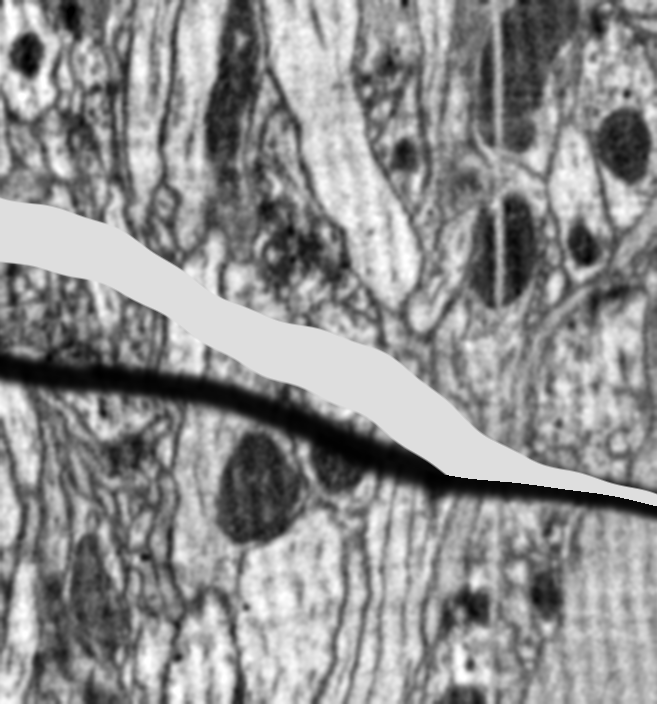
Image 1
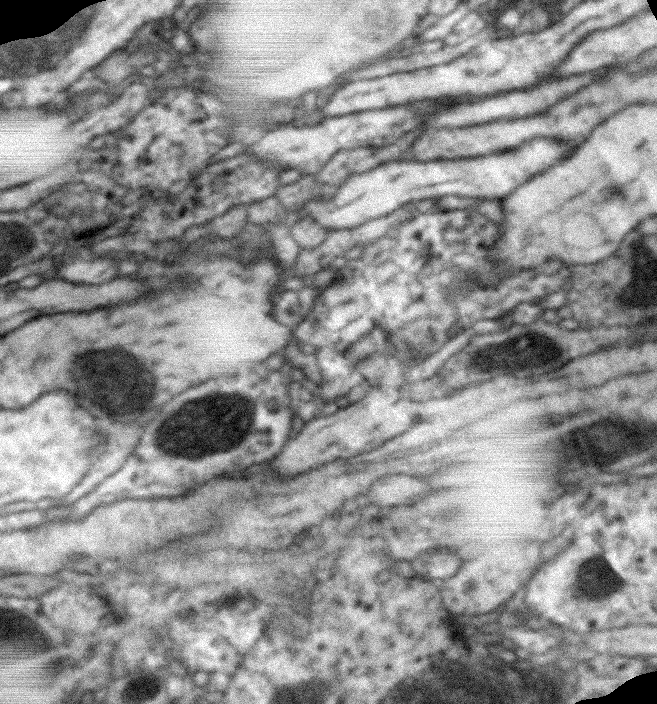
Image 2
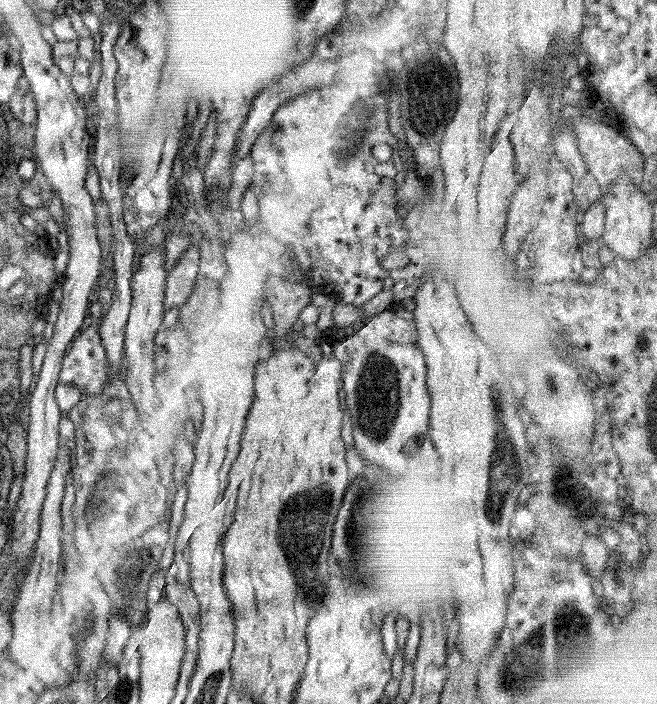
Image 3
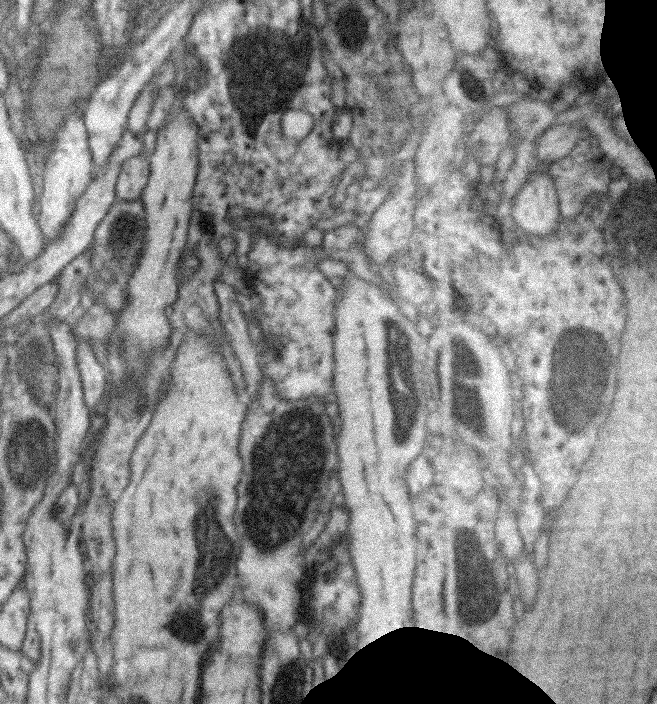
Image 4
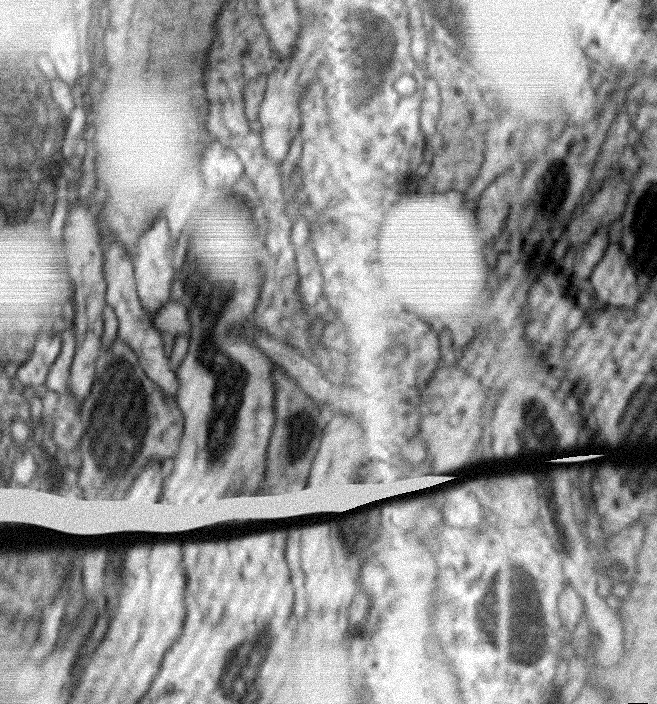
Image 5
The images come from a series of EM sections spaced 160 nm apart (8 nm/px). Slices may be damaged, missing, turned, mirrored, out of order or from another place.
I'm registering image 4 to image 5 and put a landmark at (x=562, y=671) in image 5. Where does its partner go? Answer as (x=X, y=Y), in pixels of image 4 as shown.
(x=511, y=616)

